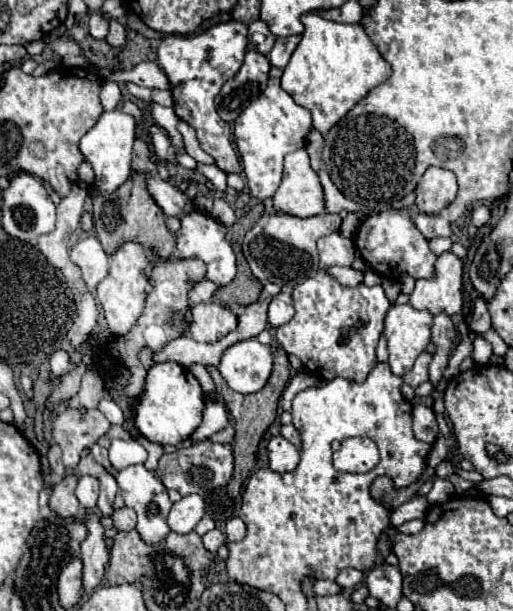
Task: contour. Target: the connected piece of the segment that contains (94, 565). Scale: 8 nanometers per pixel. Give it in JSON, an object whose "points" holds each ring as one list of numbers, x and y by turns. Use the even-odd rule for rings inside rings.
{"points":[[85,509,83,513,89,515,87,525,87,539,81,543,81,561,83,561,83,593,91,593,95,587,101,585,105,565,109,561,109,551,103,537,103,527,99,523,97,509]]}

